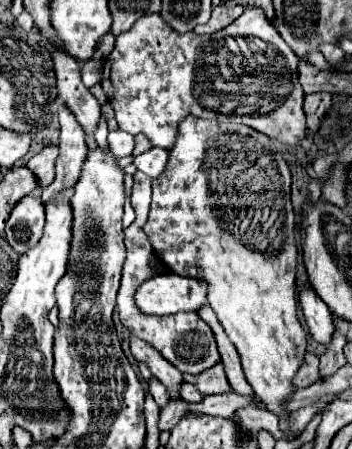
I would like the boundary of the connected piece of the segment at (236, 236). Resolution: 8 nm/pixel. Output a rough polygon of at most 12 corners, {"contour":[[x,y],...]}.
{"contour":[[186,117],[144,231],[270,413],[296,391],[290,169]]}

